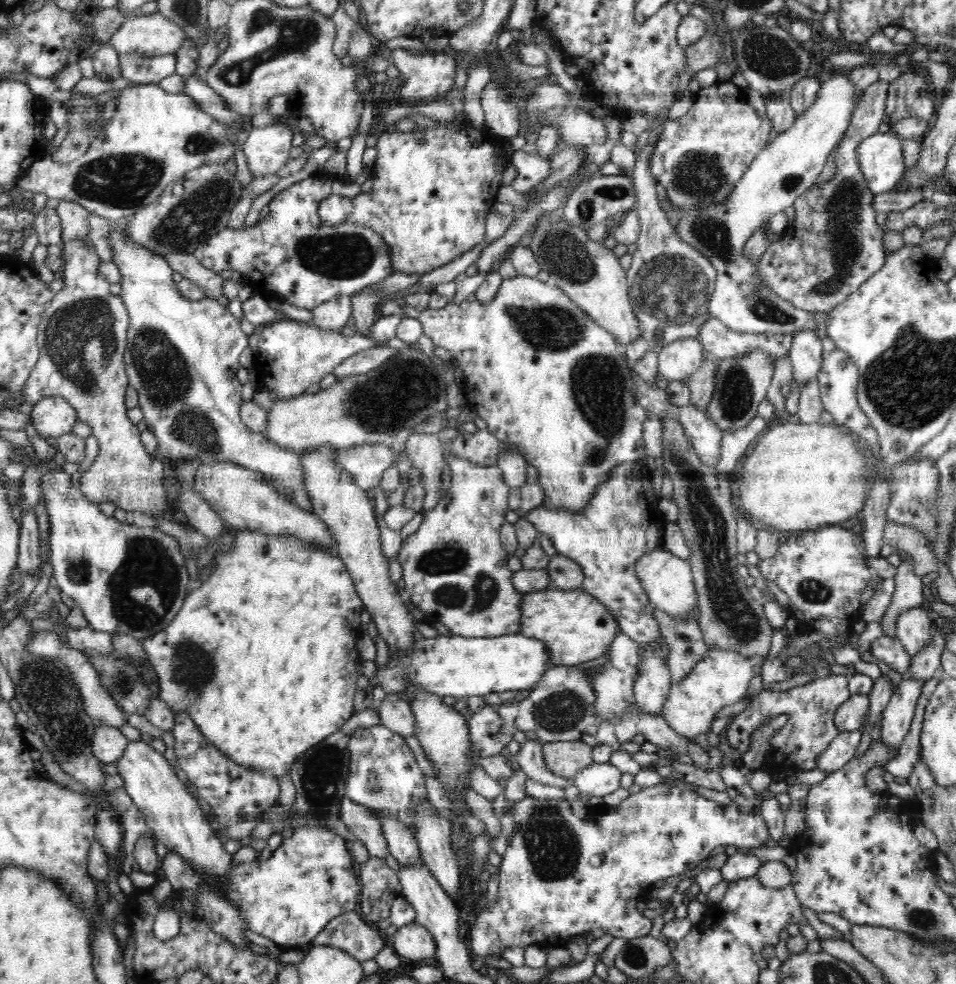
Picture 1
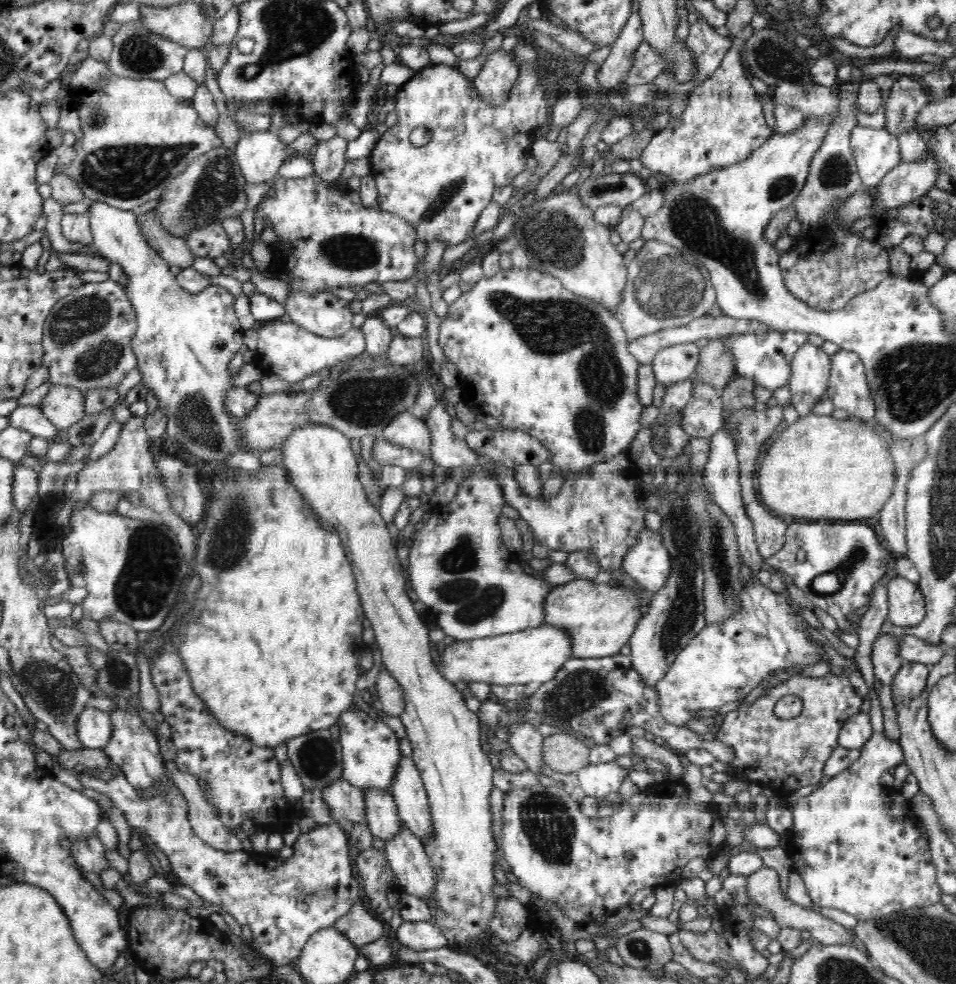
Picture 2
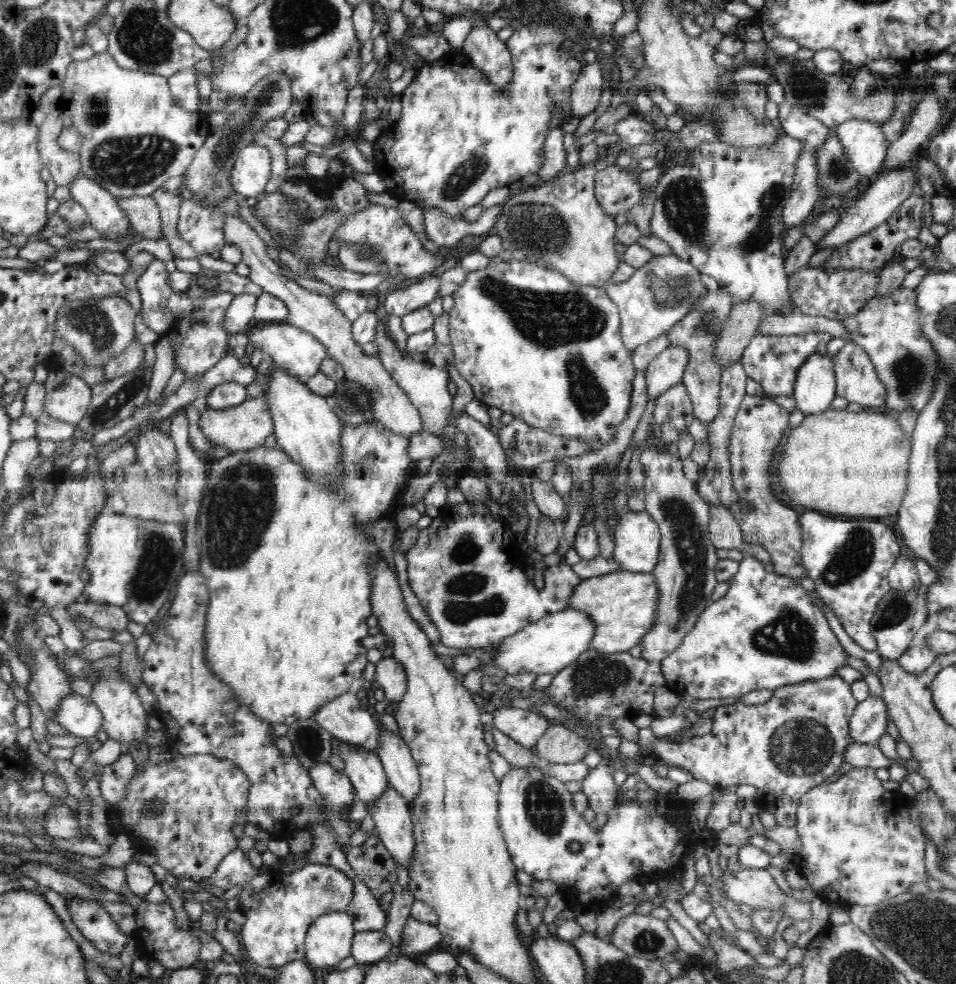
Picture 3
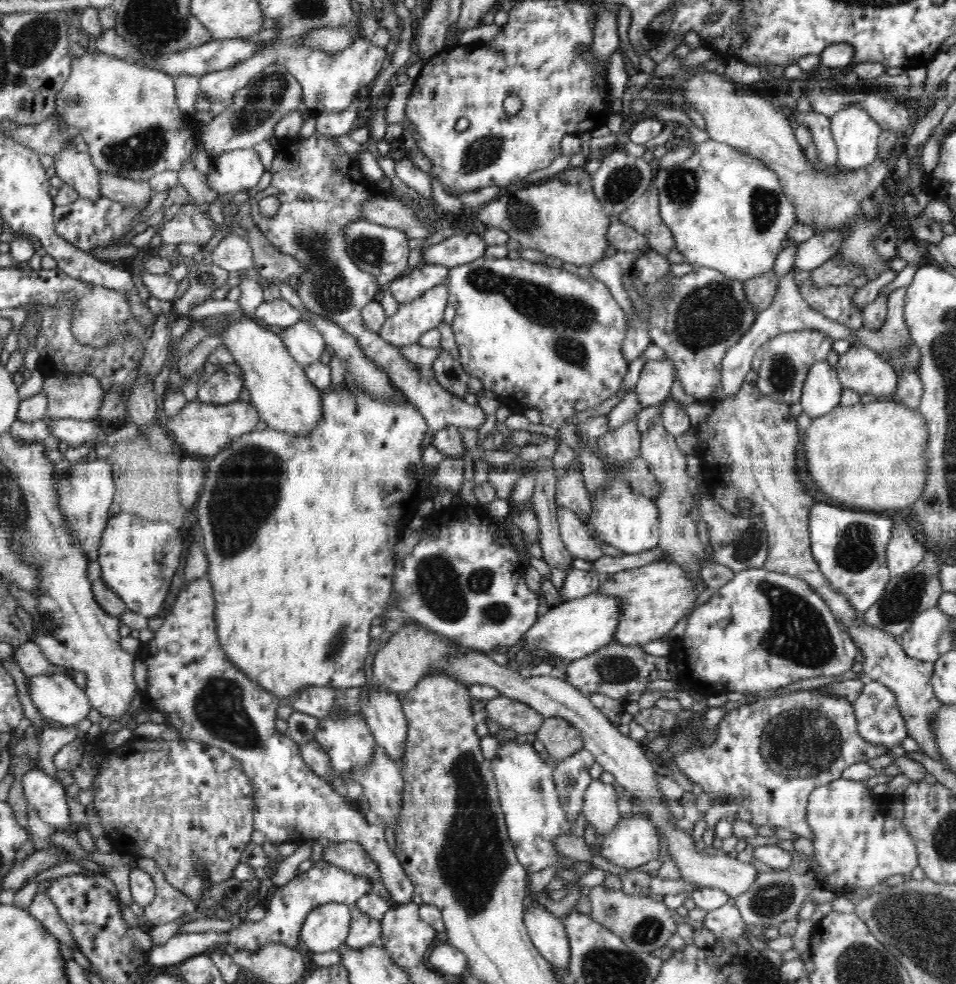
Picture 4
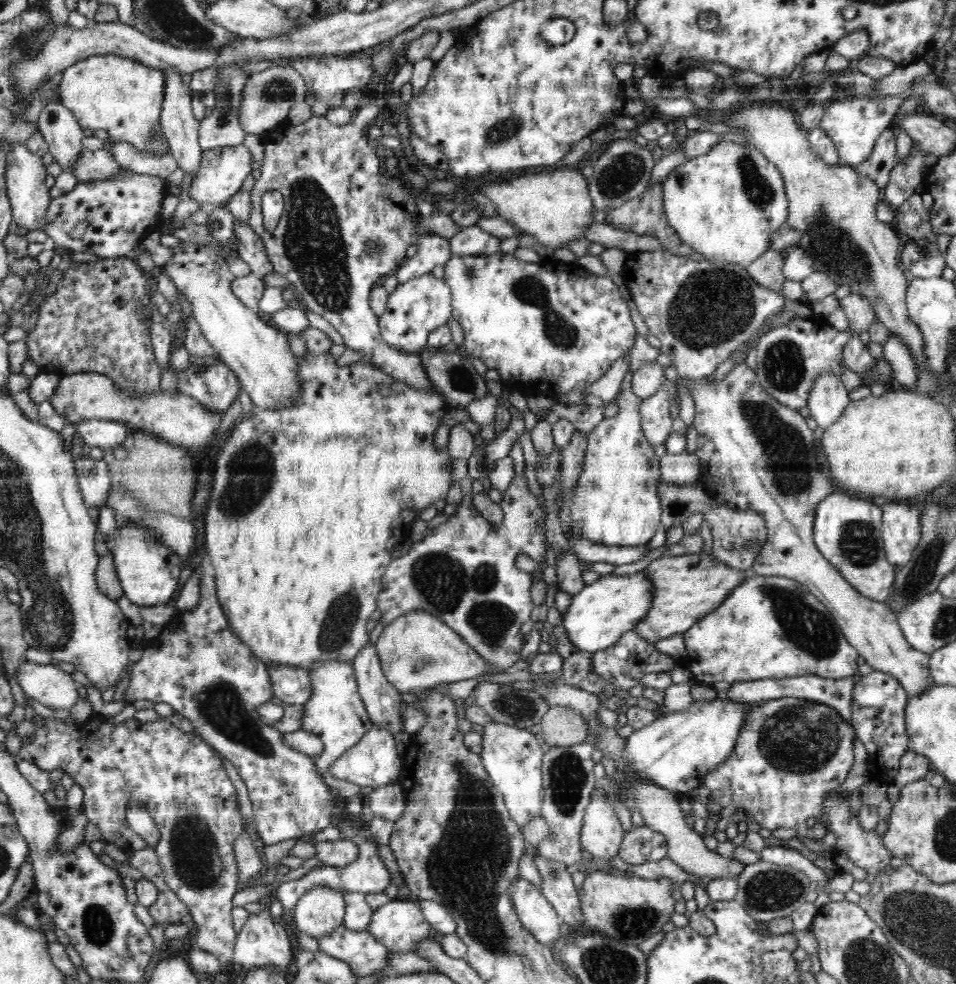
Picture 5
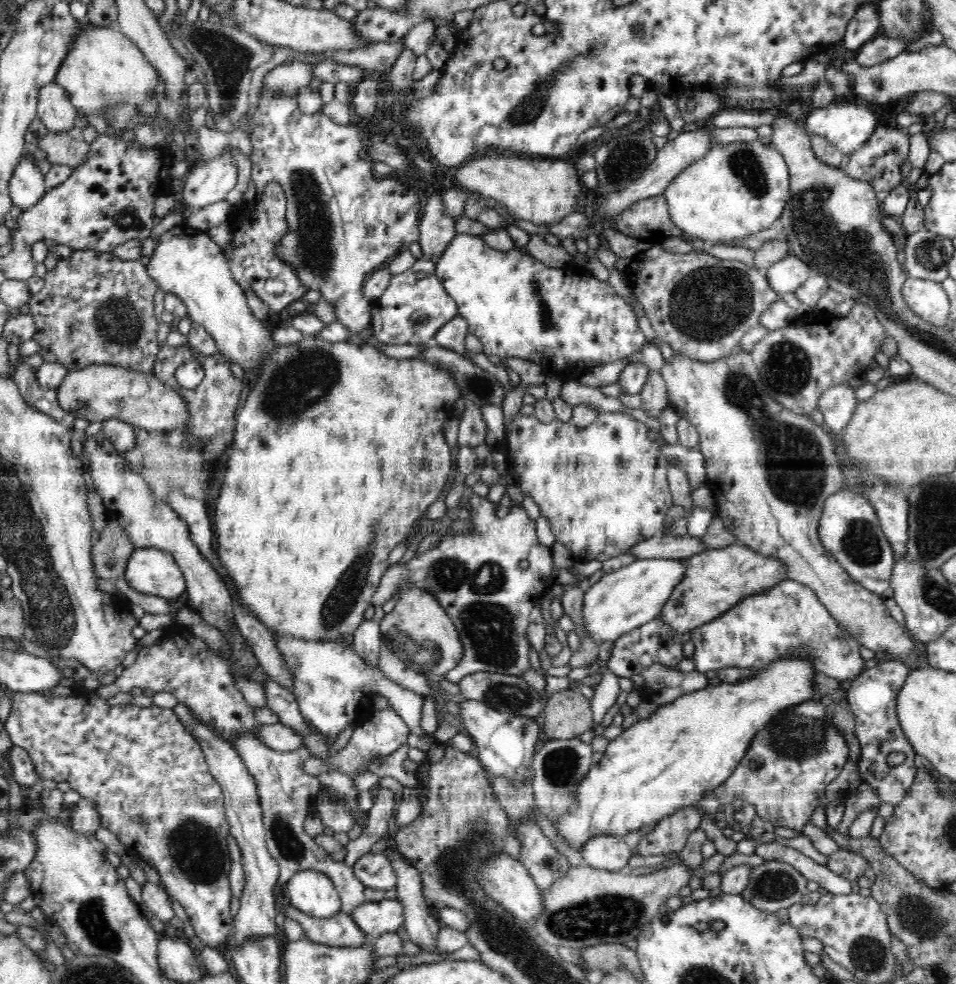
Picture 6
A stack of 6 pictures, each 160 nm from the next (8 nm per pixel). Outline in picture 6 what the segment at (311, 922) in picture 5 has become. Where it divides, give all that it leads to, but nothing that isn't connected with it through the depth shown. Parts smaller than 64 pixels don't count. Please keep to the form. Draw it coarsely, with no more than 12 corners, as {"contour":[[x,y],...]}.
{"contour":[[302,870],[287,883],[291,905],[312,918],[341,911],[322,872]]}

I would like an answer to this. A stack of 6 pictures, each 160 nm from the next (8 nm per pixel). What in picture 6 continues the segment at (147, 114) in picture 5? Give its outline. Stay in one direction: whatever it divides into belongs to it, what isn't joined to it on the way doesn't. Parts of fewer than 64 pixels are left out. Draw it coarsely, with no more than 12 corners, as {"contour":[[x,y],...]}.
{"contour":[[116,25],[76,28],[55,83],[79,114],[154,98],[157,70]]}

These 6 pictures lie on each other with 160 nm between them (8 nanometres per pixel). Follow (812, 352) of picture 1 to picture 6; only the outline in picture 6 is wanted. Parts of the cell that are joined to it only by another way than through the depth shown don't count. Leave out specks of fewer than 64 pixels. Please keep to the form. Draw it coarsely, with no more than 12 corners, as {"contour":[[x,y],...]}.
{"contour":[[838,385],[820,396],[825,426],[840,435],[858,402],[854,388]]}

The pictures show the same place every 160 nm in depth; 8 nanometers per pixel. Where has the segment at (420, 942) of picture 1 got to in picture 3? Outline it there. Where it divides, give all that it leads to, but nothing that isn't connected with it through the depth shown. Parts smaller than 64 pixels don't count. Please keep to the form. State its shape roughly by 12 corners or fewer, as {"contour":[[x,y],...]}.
{"contour":[[410,916],[400,952],[414,958],[436,950],[441,933],[436,925]]}

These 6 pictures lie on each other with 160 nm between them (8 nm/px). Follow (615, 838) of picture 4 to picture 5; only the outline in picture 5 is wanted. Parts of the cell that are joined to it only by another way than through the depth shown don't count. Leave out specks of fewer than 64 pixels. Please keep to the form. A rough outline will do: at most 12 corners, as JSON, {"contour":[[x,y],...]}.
{"contour":[[647,825],[625,834],[618,856],[632,866],[663,860],[668,841]]}

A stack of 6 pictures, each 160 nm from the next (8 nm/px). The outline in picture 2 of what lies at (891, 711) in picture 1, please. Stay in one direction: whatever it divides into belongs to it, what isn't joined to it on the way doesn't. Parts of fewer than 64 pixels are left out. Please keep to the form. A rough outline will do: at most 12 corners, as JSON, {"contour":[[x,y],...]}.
{"contour":[[910,662],[895,674],[893,702],[914,700],[927,687],[928,665]]}

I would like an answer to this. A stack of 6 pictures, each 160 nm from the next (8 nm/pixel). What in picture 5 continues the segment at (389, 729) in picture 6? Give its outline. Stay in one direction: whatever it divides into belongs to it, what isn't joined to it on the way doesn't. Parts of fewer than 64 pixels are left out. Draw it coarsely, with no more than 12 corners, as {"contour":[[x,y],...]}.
{"contour":[[371,726],[330,771],[366,791],[401,774],[391,732]]}

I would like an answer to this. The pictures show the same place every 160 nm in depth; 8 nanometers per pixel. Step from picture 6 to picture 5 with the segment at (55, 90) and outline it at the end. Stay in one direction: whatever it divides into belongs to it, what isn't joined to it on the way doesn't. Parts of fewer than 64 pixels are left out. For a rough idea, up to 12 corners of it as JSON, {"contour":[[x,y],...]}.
{"contour":[[59,99],[46,104],[37,127],[48,158],[72,173],[83,130]]}

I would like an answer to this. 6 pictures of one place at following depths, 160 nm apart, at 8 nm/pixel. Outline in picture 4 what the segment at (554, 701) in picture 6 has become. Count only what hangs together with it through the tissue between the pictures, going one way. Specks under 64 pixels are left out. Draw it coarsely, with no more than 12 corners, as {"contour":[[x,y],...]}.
{"contour":[[560,716],[535,734],[556,761],[585,748],[580,731]]}

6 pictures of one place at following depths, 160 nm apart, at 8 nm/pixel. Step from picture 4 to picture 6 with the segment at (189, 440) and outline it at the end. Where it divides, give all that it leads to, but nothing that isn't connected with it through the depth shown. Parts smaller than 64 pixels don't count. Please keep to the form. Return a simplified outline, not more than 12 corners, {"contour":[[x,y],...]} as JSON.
{"contour":[[112,365],[68,373],[60,407],[90,423],[150,433],[183,428],[185,400]]}

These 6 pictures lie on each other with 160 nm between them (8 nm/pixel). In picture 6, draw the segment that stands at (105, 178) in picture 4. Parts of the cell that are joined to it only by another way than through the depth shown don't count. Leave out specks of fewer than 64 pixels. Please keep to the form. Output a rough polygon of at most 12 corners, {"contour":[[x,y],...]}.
{"contour":[[76,127],[48,132],[38,146],[51,164],[73,169],[90,154],[89,141]]}

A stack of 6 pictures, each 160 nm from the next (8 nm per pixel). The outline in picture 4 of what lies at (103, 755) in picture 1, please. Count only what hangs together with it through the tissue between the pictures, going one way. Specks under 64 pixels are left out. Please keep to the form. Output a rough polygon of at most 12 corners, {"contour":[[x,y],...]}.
{"contour":[[65,674],[30,677],[41,716],[69,727],[88,718],[85,690]]}

